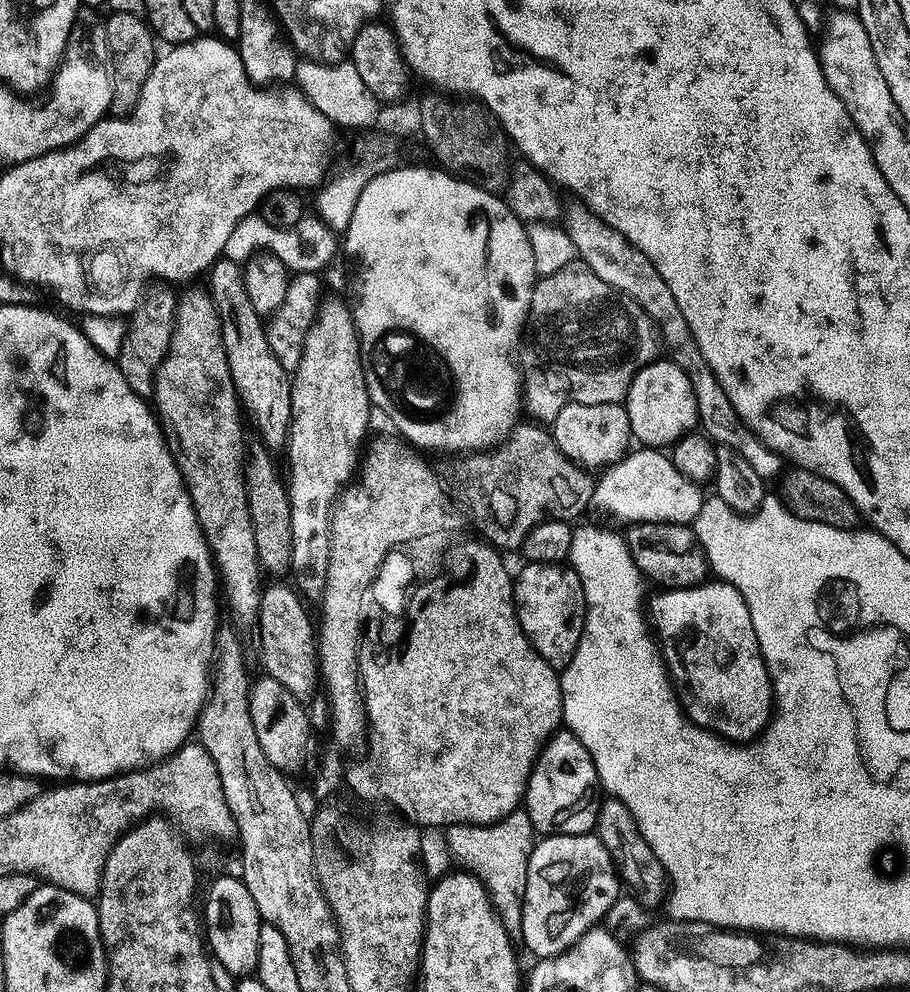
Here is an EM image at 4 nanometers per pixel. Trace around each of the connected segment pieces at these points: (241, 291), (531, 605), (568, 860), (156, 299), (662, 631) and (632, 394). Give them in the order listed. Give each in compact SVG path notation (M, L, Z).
M221 258L207 270L206 278L209 278L206 282L210 287L212 300L220 309L224 349L243 411L250 420L252 415L252 420L264 439L265 449L283 449L288 443L288 427L292 425L290 372L282 366L282 362L278 362L278 358L274 358L274 350L270 350L268 330L262 313L254 310L253 304L250 303L250 294L246 294L244 269L239 263Z
M531 562L523 566L525 568L520 573L515 573L512 585L518 622L534 650L538 650L542 658L546 658L549 666L563 670L570 658L574 658L576 647L582 638L584 615L588 609L588 603L584 601L584 587L571 566Z
M595 834L545 835L532 845L519 937L524 938L533 957L555 956L597 927L621 894L622 881L616 863Z
M156 282L145 291L141 301L136 305L136 311L131 313L127 321L125 338L121 344L118 363L120 373L130 382L130 386L142 398L153 395L156 382L156 371L160 369L160 363L164 355L168 353L172 327L176 325L176 302L178 292L171 283Z
M705 582L693 588L674 588L659 594L653 604L651 601L650 620L685 716L725 740L755 741L772 718L774 697L768 667L758 646L758 634L754 634L754 622L750 622L750 610L746 610L742 594L723 582Z
M657 358L636 372L630 382L626 407L633 437L637 441L640 439L641 445L657 450L677 444L700 422L694 386L690 386L690 378L686 378L683 370L670 358Z

